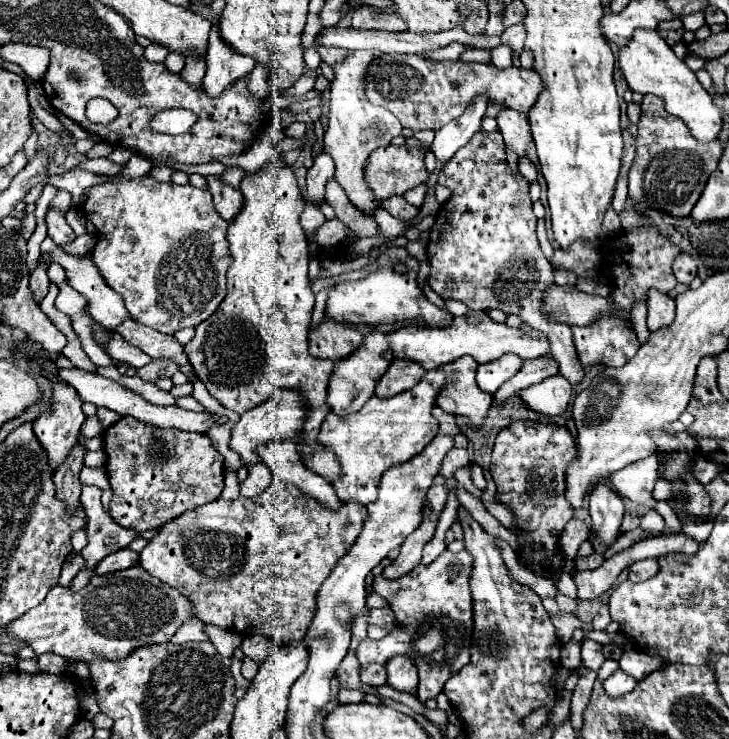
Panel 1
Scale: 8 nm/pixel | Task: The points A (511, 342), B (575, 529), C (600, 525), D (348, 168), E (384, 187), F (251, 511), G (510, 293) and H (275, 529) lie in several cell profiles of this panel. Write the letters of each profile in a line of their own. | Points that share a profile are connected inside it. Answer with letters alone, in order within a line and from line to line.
A
B
C
D
E
F H
G

